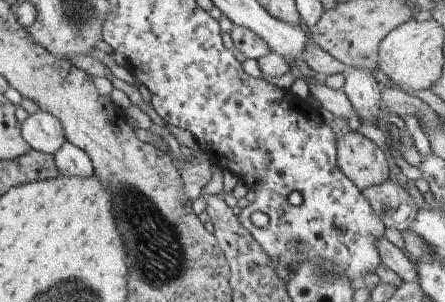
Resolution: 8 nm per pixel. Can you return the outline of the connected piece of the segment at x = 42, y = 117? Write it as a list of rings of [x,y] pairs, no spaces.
[[[38,110],[21,123],[21,134],[25,142],[40,153],[57,152],[66,141],[59,120],[47,111]]]

